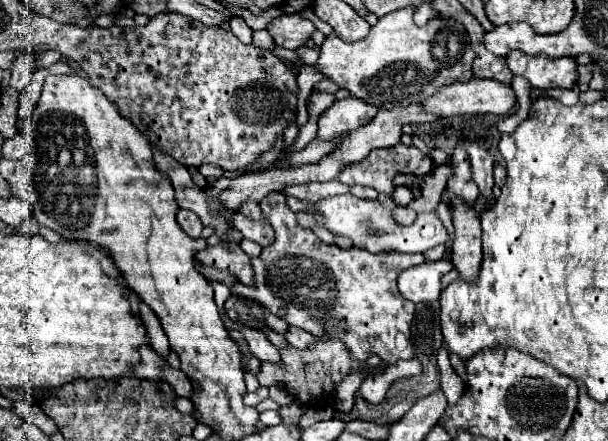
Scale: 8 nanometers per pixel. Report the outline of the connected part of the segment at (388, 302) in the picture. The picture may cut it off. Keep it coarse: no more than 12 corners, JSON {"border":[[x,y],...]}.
{"border":[[284,191],[244,291],[358,363],[414,357],[400,271],[424,255],[326,245]]}

